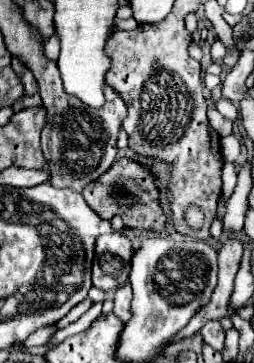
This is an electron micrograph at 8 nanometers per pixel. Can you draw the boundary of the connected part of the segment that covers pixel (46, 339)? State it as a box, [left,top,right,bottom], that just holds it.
[22,325,58,347]

